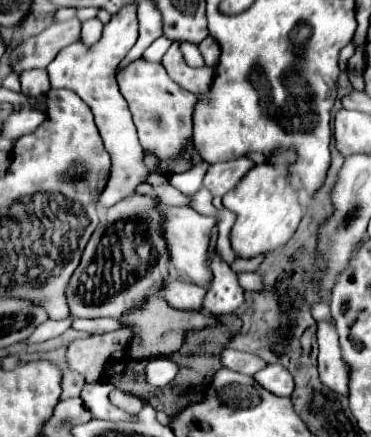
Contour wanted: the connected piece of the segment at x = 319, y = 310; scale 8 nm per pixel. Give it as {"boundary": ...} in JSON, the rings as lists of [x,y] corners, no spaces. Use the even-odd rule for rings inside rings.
{"boundary":[[[321,302],[313,305],[312,316],[315,320],[325,320],[326,322],[331,322],[331,324],[335,325],[335,321],[333,320],[330,308],[327,303]]]}

